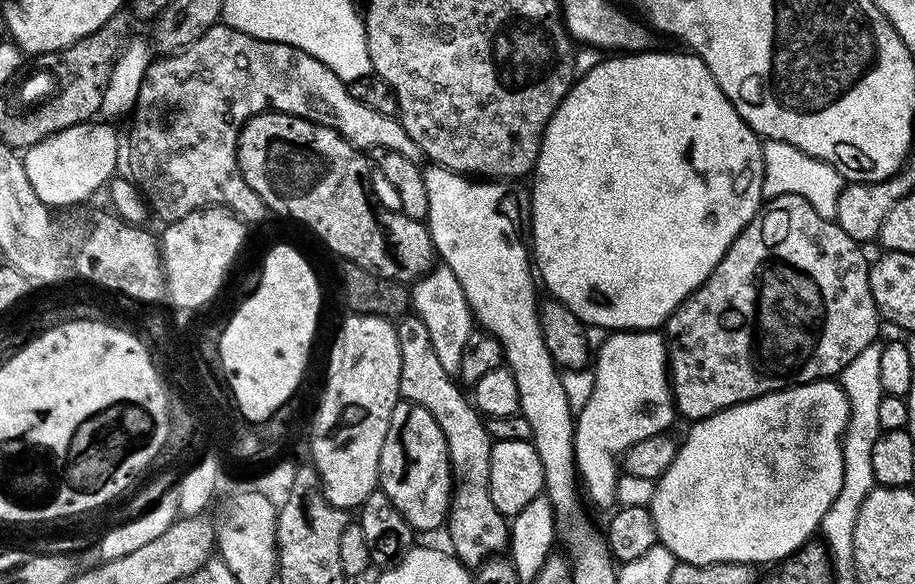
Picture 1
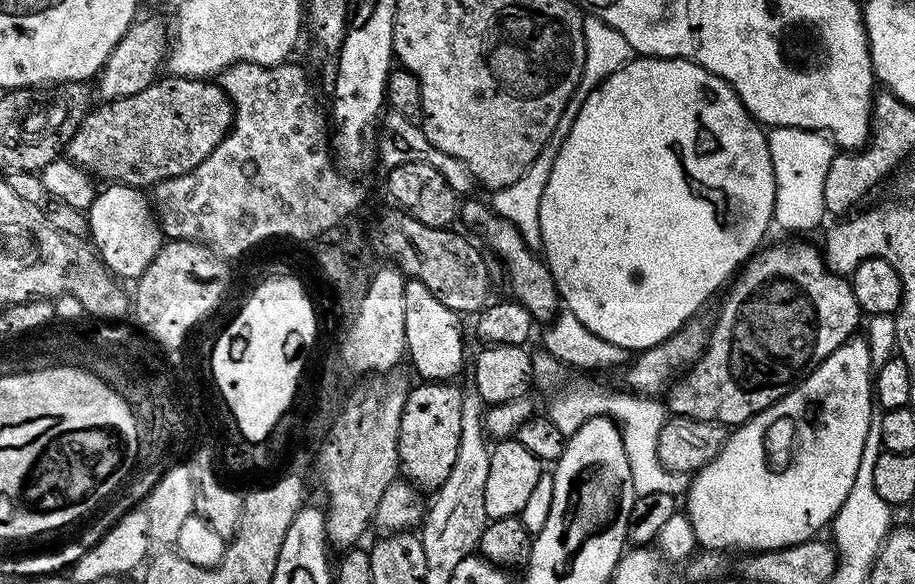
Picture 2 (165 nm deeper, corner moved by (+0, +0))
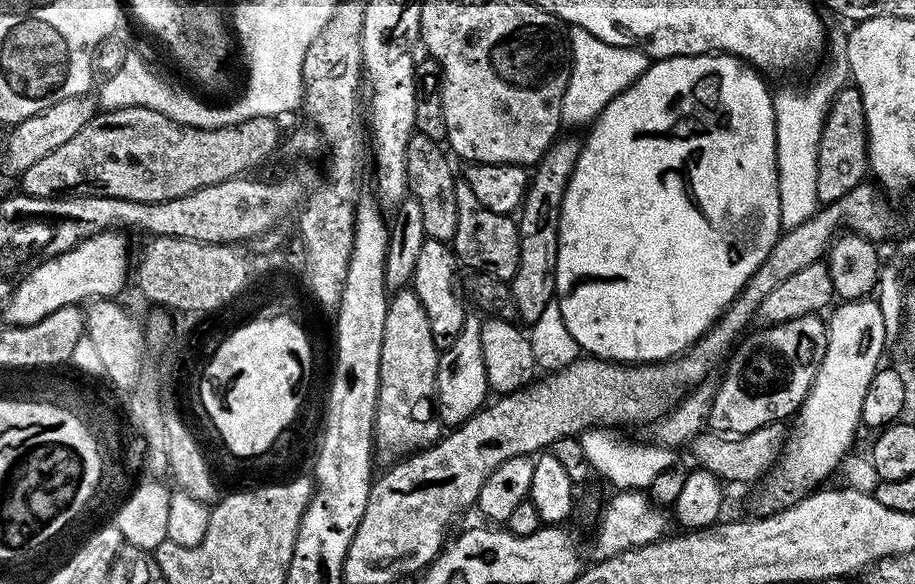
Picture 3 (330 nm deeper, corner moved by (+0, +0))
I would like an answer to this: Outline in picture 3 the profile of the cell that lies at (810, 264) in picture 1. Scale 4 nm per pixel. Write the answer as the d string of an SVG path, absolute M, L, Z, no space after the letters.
M809 314L790 322L769 324L752 337L749 335L731 353L726 364L728 373L721 378L720 388L718 384L713 391L707 427L714 432L745 436L767 424L787 421L787 416L795 417L804 406L826 354L828 326L820 319L819 315Z

